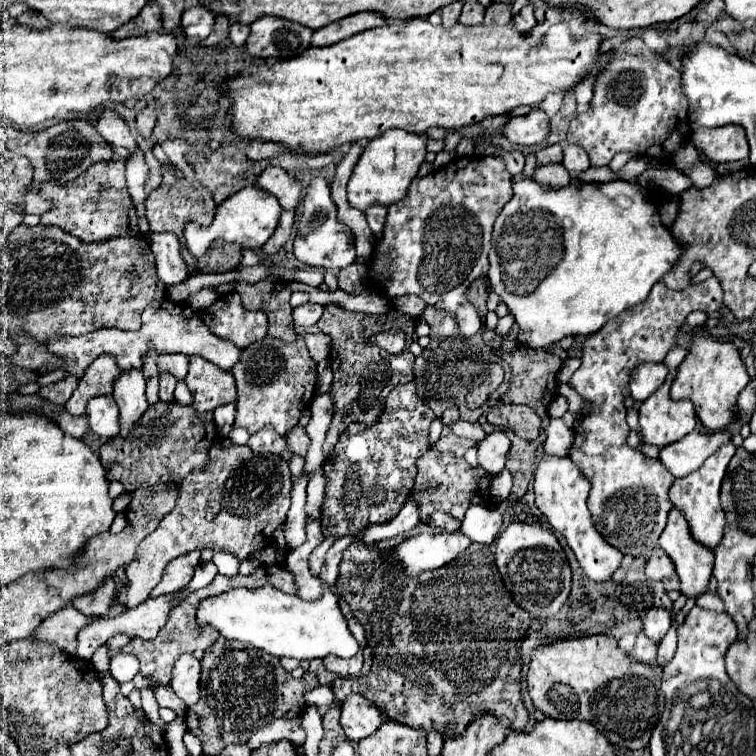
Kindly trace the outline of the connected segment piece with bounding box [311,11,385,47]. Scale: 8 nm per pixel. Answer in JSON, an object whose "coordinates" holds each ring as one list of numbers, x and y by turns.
{"coordinates":[[363,11,363,13,357,13,357,15,349,15,349,17,341,19,341,21,329,23,329,25,313,31,311,45,313,47,327,47,327,45,339,43,343,39,349,39,351,35,357,35,357,33,361,33,365,29,379,27,383,23,385,23,383,15,373,13,373,11]]}

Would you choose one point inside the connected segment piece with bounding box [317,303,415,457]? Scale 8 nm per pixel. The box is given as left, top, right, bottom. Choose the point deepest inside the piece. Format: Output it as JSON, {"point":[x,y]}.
{"point":[364,375]}

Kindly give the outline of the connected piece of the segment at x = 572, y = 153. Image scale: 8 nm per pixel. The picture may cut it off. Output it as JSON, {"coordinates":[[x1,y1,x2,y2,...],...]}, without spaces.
{"coordinates":[[565,145,563,149,563,167,567,171,581,173,589,169,589,157,585,157,585,151,581,151,577,145]]}

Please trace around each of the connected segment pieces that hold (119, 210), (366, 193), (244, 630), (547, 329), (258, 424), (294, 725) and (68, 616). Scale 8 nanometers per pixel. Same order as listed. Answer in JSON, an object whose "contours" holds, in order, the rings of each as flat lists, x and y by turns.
{"contours":[[[113,159,109,163,97,163,91,165,81,177,61,185,61,183,41,183,39,187,39,195,45,197,47,201,53,201,53,209,41,215,41,223,43,225,57,225,61,229,65,229,67,233,79,237,85,243,97,243,97,241,105,241,105,239,113,239,113,237,139,237,139,225,137,225,137,213,131,201,131,195,127,191,127,183,125,183,125,163,121,159]],[[389,129,381,137,375,137,365,147,361,159,357,161,353,175,347,185,347,201,353,209,367,211,373,205,389,207,405,197,411,181,415,179,421,163,425,161,425,141,427,135,405,133,403,129]],[[273,587,231,589,201,601,197,607,197,623,199,627,215,629,225,639,245,641,271,655,295,657,299,661,311,661,315,657,323,659,325,655,349,659,359,649,337,605,337,597,331,591,325,591,321,599,301,601,297,595,287,595]],[[619,179,607,183,565,185,561,189,543,187,543,185,537,185,537,181,517,181,517,183,513,183,513,197,505,203,505,207,501,209,501,213,495,221,491,245,493,245,491,253,489,253,491,267,489,267,489,273,487,273,489,283,491,283,491,291,497,291,497,295,501,295,503,303,507,303,517,325,521,327,519,343,529,345,529,347,545,347,549,343,561,341,567,335,589,335,589,333,599,331,607,321,611,321,613,317,617,317,625,309,645,301,651,287,659,279,663,279,663,275,669,273,669,269,673,269,673,265,681,259,681,253,685,253,685,245,681,245,681,241,673,239,671,229,665,229,665,225,661,225,657,205,651,203,651,199,647,197,647,189,639,187,635,182,619,181]],[[265,337,243,349,241,361,231,373,239,391,235,427,245,427,249,433,257,433,261,427,273,425,279,435,285,435,295,427,301,409,313,399,317,363,311,359,303,339,285,343,275,337]],[[297,715,293,719,277,719,277,721,271,721,269,725,257,729,249,737,247,745,249,745,249,749,259,749,261,745,273,743,273,741,279,741,279,739,287,739,287,741,291,741,297,747,305,743,305,729,301,725,301,715]],[[67,605,65,609,49,615,33,631,33,635,39,643,49,643,67,655,75,655,75,637,79,629,85,627,89,621,93,621,93,617,87,617,77,609,73,609,71,605]]]}

